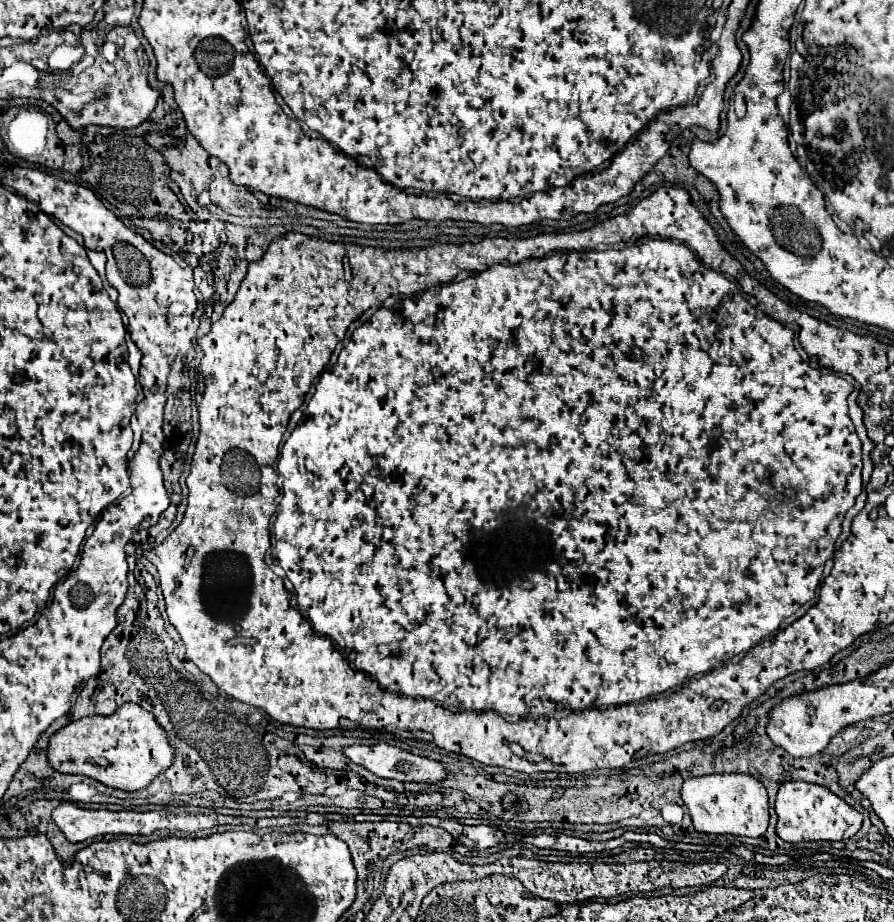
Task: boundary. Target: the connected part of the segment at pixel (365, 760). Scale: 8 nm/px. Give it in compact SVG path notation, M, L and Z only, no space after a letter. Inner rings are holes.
M378 743L378 745L350 745L342 747L342 753L372 771L378 777L396 779L396 781L442 781L446 777L446 771L438 761L418 757L410 751L402 751L394 745Z

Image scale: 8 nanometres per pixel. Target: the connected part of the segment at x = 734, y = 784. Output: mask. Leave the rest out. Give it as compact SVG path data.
M702 775L682 783L680 797L700 833L732 833L744 837L762 837L768 827L768 795L764 785L750 775Z

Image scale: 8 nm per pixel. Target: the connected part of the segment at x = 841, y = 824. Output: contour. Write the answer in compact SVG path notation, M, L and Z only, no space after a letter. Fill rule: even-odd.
M786 781L776 793L776 833L788 843L800 841L844 841L860 831L862 815L852 809L838 795L822 789L820 785L810 785L806 781Z

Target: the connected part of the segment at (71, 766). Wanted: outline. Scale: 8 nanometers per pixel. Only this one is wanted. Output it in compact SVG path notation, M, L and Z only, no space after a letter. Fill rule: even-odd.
M126 703L114 715L108 715L108 717L92 715L92 717L72 721L66 727L58 729L50 737L46 757L48 757L48 765L58 773L84 775L84 777L90 777L90 779L94 779L94 781L98 781L98 783L102 783L106 787L112 787L112 789L136 791L136 789L144 789L146 785L150 785L150 781L156 775L160 775L164 769L170 767L170 763L172 763L172 747L166 741L164 729L156 723L156 719L150 713L146 713L140 705Z

